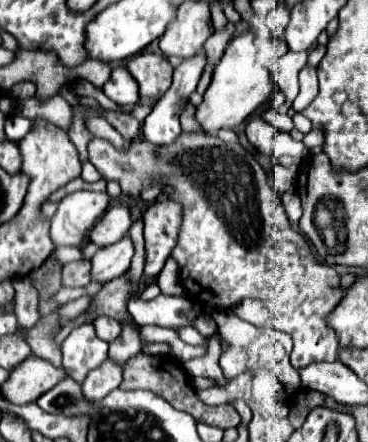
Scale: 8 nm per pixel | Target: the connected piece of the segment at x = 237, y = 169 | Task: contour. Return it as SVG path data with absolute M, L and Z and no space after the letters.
M183 132L175 146L165 148L149 146L149 142L135 140L133 150L129 150L129 154L119 154L115 146L109 146L109 142L101 142L97 138L89 142L87 152L89 162L103 174L103 178L117 180L125 194L139 196L141 186L149 182L151 172L159 172L161 178L165 178L165 184L175 186L175 194L171 198L183 204L183 224L179 242L173 248L171 256L179 262L179 266L183 266L179 276L189 300L215 310L233 310L247 298L269 302L269 326L287 332L293 338L293 368L299 370L313 362L337 360L337 334L327 322L331 312L345 296L341 276L331 264L319 262L311 242L291 226L285 210L279 204L275 190L267 184L267 170L259 164L255 154L247 152L241 144L227 144L217 136L205 132Z

